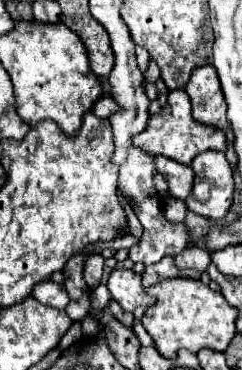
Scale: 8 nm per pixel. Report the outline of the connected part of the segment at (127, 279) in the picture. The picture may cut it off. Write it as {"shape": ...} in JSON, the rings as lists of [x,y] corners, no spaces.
{"shape":[[[115,268],[107,286],[121,308],[133,312],[135,318],[143,318],[147,306],[153,304],[153,296],[149,296],[141,284],[141,274],[135,274],[131,268]]]}

